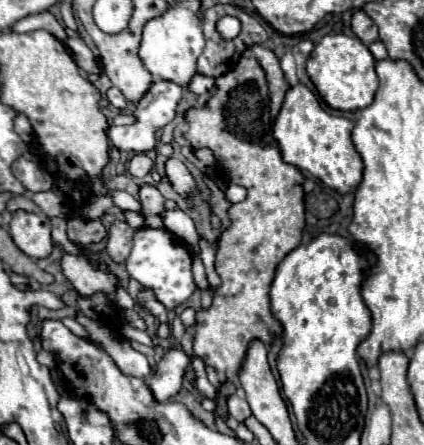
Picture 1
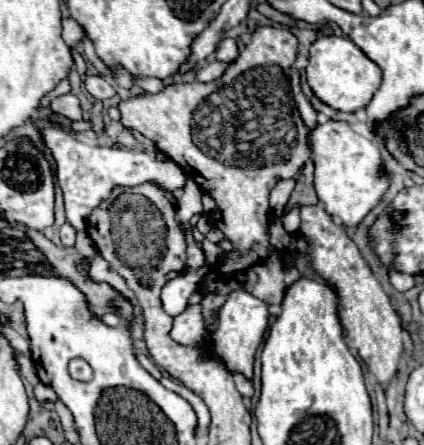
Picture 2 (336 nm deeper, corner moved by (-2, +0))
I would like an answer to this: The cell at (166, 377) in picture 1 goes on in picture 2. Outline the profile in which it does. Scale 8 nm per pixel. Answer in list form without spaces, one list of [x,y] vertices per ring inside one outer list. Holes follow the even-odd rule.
[[[193,292],[185,312],[173,320],[173,328],[169,334],[181,346],[205,346],[207,344],[207,330],[201,318],[199,300],[201,300],[199,292]]]

